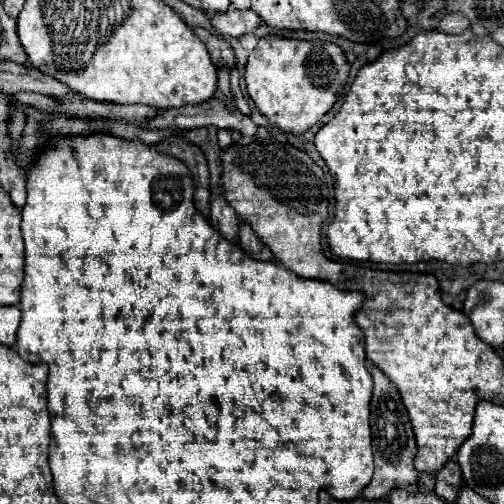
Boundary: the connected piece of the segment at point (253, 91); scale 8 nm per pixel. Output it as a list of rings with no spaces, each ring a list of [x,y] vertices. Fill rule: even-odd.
[[[266,35],[246,63],[246,91],[256,109],[282,131],[302,135],[318,123],[340,99],[350,75],[344,51],[328,41],[304,41]]]

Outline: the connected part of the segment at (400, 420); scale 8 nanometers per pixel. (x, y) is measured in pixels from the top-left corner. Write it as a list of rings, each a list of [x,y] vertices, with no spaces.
[[[370,365],[370,373],[374,379],[374,393],[370,401],[370,429],[372,429],[372,451],[374,451],[374,477],[364,487],[362,495],[366,499],[380,499],[386,497],[392,487],[404,487],[406,491],[416,491],[418,471],[414,469],[414,455],[416,455],[416,441],[412,433],[412,425],[404,405],[400,403],[398,391],[384,379],[384,373]]]

